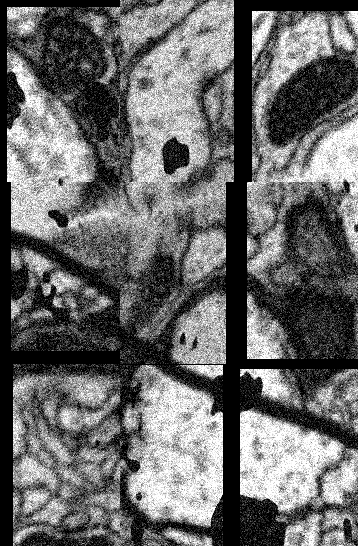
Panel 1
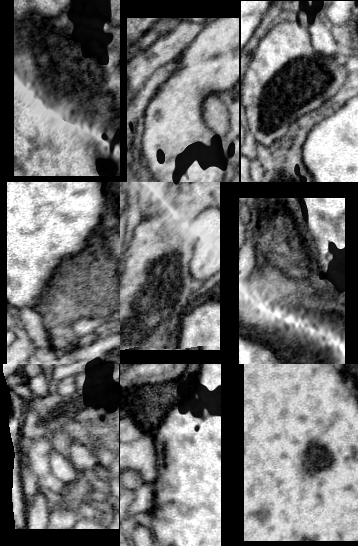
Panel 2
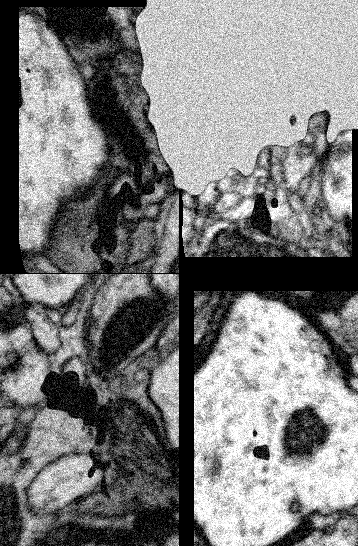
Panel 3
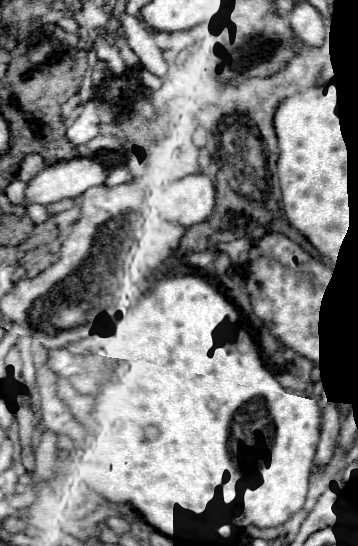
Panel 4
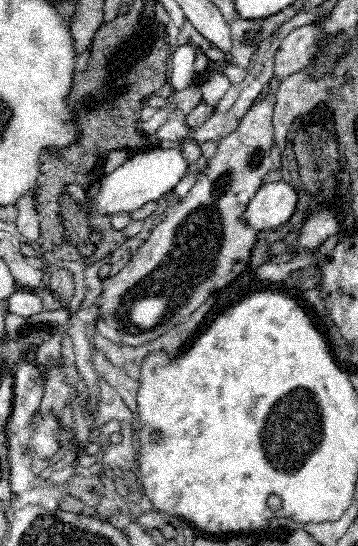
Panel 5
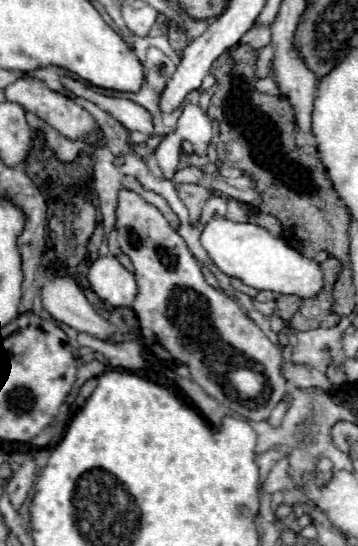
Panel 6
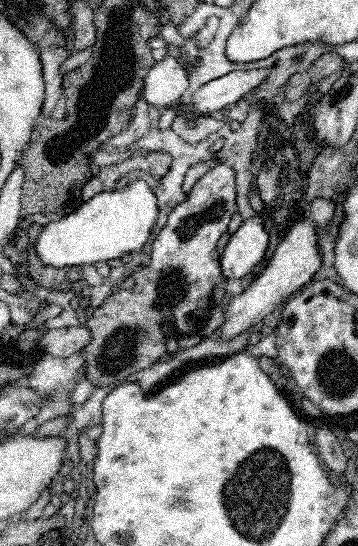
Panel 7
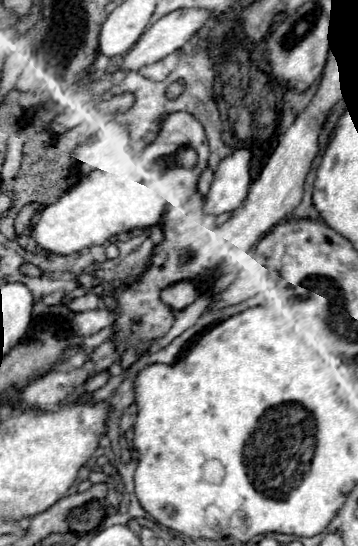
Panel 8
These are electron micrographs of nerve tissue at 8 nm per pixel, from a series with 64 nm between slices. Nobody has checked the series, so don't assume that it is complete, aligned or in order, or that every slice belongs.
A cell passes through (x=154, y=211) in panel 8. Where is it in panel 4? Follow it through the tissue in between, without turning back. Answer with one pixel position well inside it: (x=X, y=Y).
(x=67, y=179)

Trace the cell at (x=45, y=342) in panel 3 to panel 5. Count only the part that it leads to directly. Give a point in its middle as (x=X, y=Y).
(x=199, y=10)

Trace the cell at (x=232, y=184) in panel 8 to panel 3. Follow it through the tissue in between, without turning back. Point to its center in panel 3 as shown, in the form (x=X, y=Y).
(x=70, y=479)

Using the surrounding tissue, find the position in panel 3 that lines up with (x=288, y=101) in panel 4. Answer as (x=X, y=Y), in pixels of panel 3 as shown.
(x=161, y=370)

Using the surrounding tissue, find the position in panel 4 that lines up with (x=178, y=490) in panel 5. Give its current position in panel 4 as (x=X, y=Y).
(x=133, y=482)

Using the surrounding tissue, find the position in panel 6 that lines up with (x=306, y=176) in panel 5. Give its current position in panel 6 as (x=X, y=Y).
(x=80, y=257)

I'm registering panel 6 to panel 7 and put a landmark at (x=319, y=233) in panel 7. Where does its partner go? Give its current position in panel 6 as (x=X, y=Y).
(x=33, y=264)

